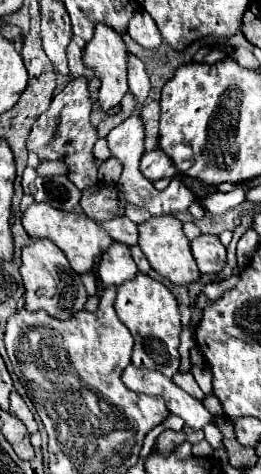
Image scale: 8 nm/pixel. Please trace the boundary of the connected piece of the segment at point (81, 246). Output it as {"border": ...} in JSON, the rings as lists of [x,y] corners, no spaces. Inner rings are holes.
{"border":[[[32,204],[22,214],[22,226],[24,226],[24,230],[28,232],[30,238],[48,238],[48,240],[52,240],[64,252],[70,266],[78,274],[92,272],[98,258],[112,244],[112,238],[108,236],[108,232],[98,222],[90,220],[86,214],[82,214],[82,212],[62,212],[62,210],[52,208],[50,204]]]}

